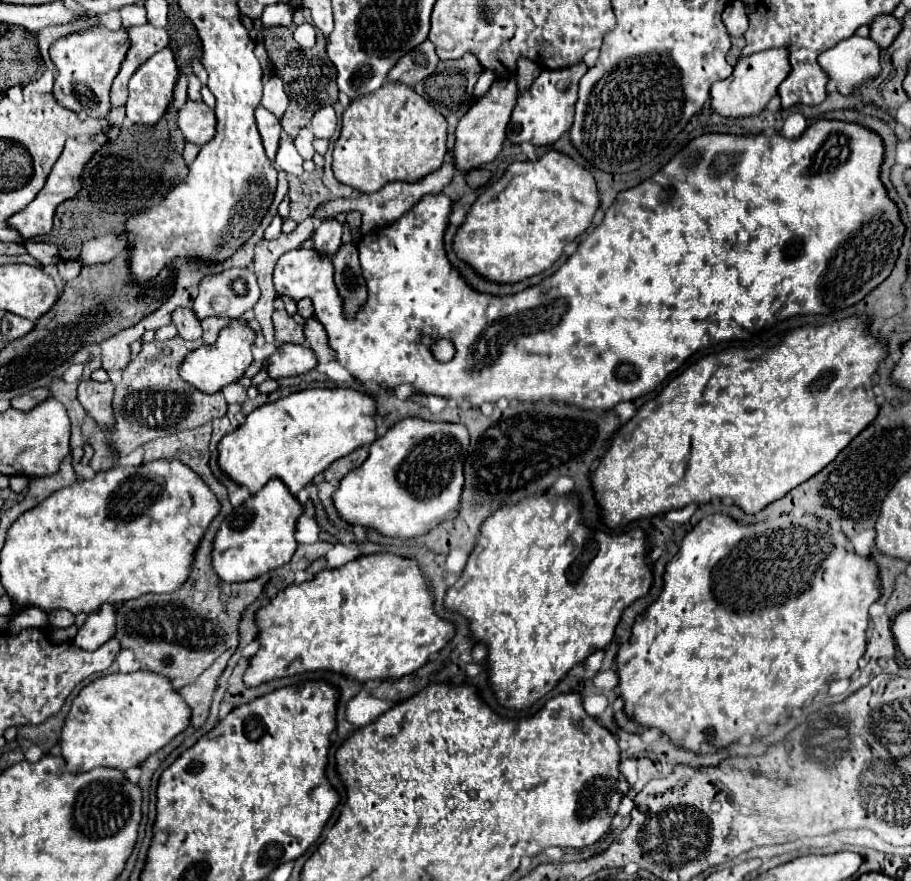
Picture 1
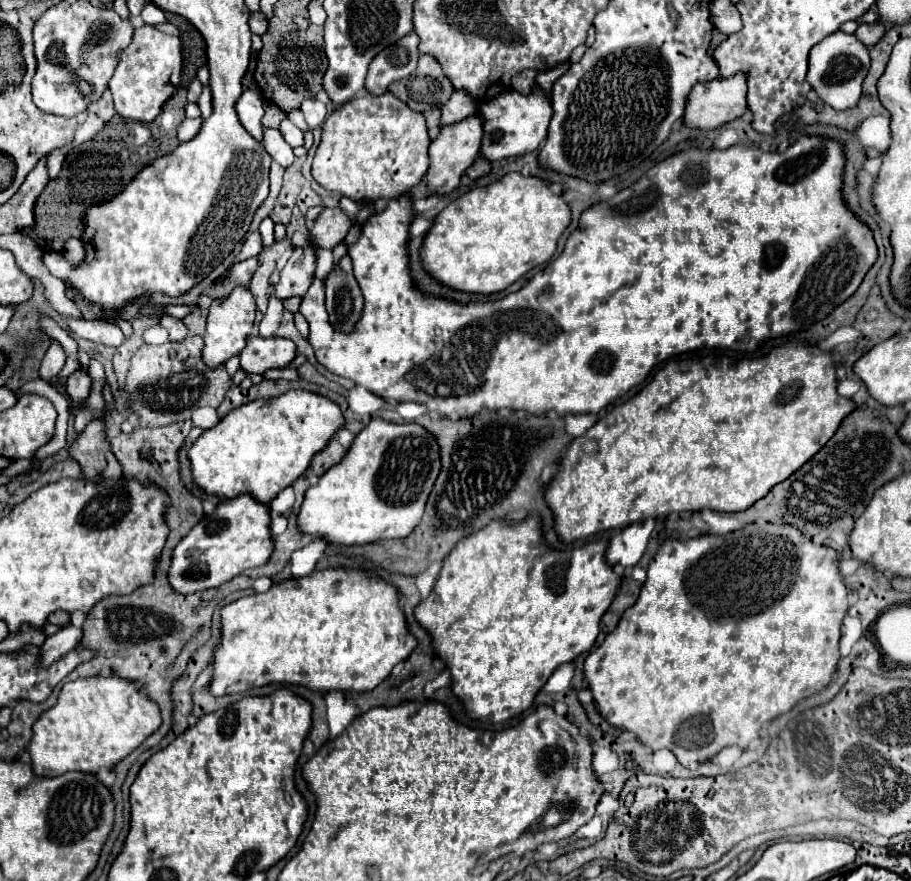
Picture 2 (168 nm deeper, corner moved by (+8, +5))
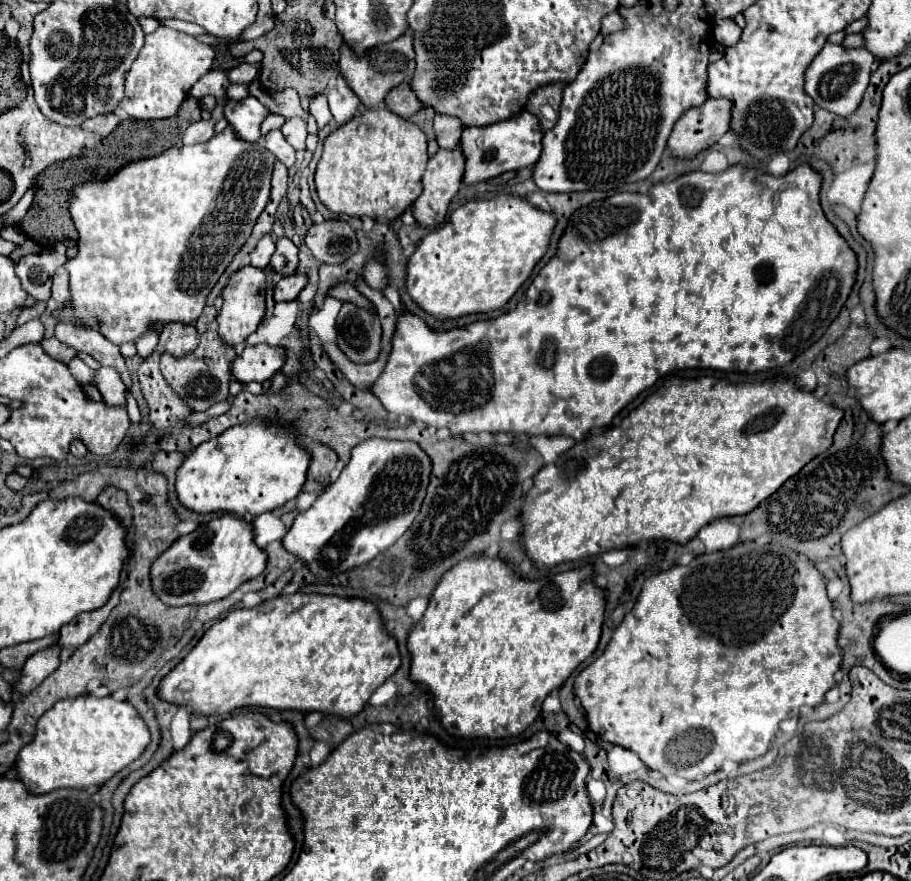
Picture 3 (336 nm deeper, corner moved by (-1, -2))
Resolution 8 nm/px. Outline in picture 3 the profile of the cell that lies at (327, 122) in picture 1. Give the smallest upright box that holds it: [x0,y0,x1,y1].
[309,93,331,129]

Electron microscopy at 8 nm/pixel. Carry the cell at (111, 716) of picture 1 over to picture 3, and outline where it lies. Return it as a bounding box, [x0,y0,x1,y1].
[15,695,149,795]

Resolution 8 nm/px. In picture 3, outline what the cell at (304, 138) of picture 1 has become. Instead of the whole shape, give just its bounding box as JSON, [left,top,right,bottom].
[281,117,307,149]

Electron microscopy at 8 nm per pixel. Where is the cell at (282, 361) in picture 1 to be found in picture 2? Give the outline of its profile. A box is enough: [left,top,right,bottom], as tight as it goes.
[242,336,296,374]

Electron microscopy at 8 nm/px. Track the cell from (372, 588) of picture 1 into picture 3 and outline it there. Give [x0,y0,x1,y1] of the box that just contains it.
[157,593,401,719]

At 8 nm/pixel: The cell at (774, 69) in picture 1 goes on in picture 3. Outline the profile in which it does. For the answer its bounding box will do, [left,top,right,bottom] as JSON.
[667,99,731,159]

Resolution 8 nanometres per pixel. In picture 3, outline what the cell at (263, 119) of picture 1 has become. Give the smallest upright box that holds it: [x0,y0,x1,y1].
[225,97,267,143]

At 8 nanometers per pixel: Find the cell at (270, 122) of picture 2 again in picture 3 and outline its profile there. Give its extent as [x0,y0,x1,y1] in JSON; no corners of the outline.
[261,115,283,135]

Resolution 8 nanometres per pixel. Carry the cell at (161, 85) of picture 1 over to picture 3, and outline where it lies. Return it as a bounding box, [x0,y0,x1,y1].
[121,25,215,119]

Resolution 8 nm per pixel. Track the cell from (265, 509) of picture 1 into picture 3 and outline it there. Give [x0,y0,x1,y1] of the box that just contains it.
[151,515,265,607]

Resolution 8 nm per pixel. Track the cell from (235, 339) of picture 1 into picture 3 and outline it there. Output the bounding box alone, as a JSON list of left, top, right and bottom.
[217,265,265,345]

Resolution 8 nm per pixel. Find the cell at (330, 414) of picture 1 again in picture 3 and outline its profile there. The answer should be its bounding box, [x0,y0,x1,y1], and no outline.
[175,421,309,519]

